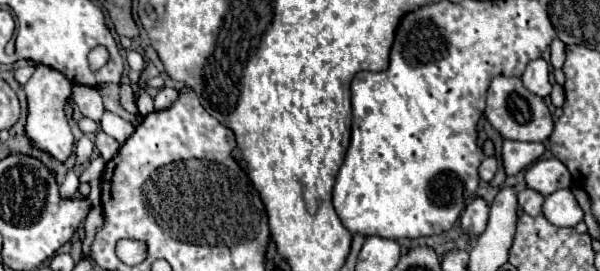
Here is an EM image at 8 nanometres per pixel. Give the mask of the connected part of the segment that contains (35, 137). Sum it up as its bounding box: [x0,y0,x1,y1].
[25,64,75,162]

